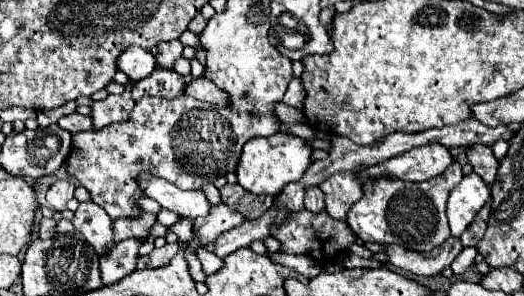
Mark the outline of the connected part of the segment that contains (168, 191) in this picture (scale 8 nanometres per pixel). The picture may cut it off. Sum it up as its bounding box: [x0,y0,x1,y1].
[138,174,210,220]

